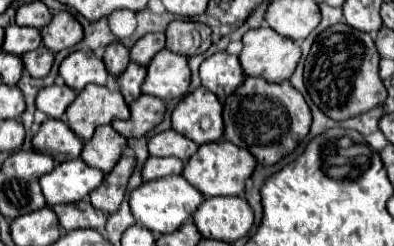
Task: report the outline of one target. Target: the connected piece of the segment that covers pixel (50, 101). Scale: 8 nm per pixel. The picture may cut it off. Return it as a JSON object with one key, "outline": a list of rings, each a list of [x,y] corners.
{"outline":[[[52,84],[38,92],[36,108],[50,118],[62,118],[66,112],[66,106],[70,106],[74,98],[76,98],[76,92],[70,90],[66,84]]]}

